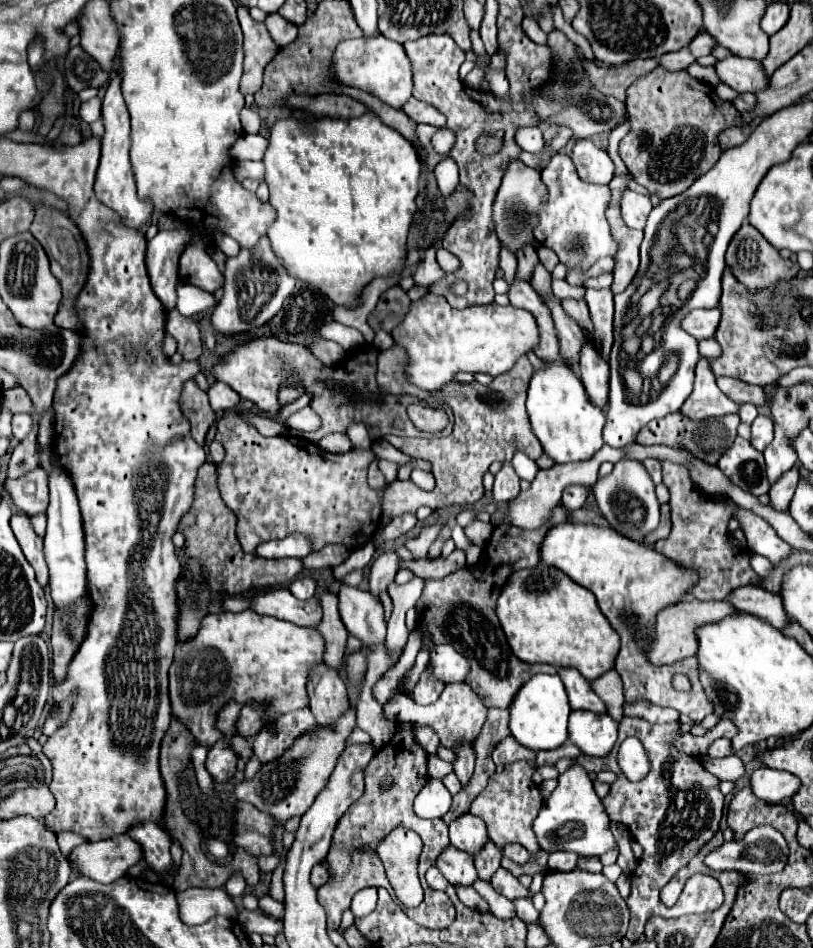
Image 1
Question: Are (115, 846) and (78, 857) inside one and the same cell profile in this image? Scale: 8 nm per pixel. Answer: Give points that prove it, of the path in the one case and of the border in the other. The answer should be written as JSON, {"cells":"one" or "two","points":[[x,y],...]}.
{"cells":"one","points":[[97,855]]}

